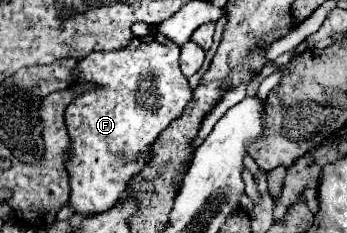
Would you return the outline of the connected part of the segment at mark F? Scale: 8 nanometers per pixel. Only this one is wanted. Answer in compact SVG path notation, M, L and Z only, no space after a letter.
M152 33L134 37L124 49L88 53L76 63L74 85L98 81L98 87L78 95L64 111L70 137L66 171L70 175L74 211L82 215L102 213L116 205L130 179L150 159L152 143L182 115L192 99L192 89L180 71L178 57L180 47L174 41L162 33Z

